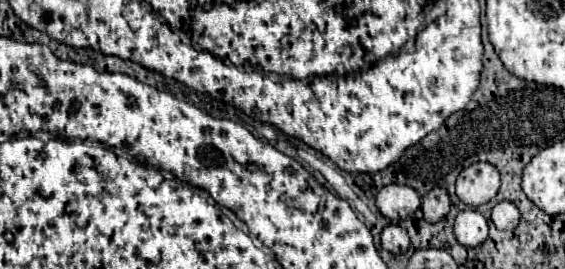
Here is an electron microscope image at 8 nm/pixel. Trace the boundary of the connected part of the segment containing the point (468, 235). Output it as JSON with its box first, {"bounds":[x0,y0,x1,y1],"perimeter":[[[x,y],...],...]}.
{"bounds":[454,209,488,247],"perimeter":[[[464,209],[456,215],[454,235],[464,247],[478,247],[488,239],[488,221],[474,209]]]}

